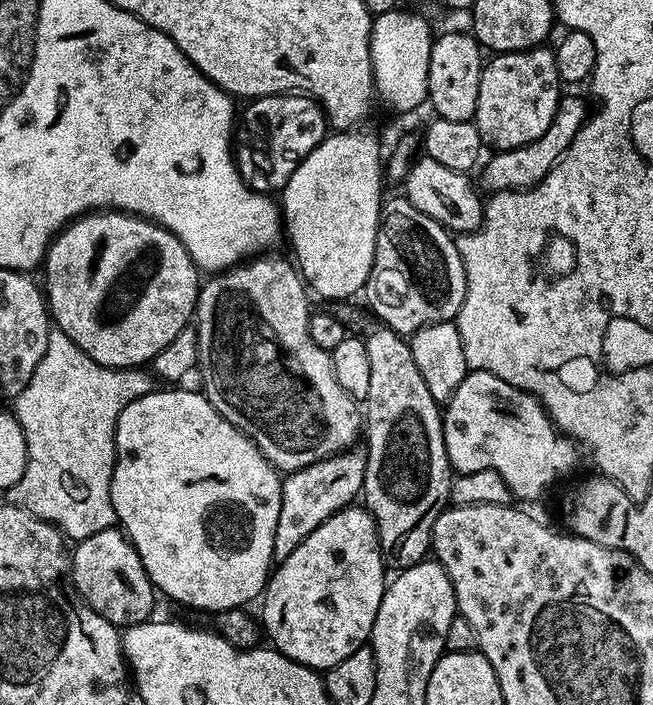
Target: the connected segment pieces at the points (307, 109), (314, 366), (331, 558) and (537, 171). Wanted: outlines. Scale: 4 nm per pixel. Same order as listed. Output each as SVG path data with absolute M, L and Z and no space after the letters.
M281 94L279 96L258 96L251 101L248 109L243 109L238 120L238 131L234 136L234 155L236 157L236 169L240 171L240 176L245 184L254 192L265 194L279 193L286 186L290 174L298 170L298 166L324 141L324 137L329 135L330 125L328 117L320 103L313 100L311 96L303 94Z
M261 254L234 268L209 275L201 283L200 293L196 299L194 327L198 334L198 354L200 355L198 373L200 372L200 380L204 383L202 385L204 397L212 403L214 410L218 410L218 414L222 414L222 418L226 418L226 422L230 422L235 428L242 430L242 434L249 436L271 464L281 473L287 474L297 472L299 468L305 468L319 460L327 460L337 452L351 449L362 436L362 408L354 397L346 394L346 390L342 390L342 385L338 383L338 377L334 375L332 354L322 350L322 346L318 346L318 342L314 342L310 334L312 321L310 307L308 308L310 292L304 277L294 267L291 259L283 260L280 256L272 255L276 254Z
M349 506L343 508L341 512L335 512L330 518L326 518L326 522L322 522L322 526L318 526L316 532L311 532L311 534L296 547L294 554L290 554L290 558L279 561L278 567L268 577L267 585L262 593L262 601L264 600L264 620L262 619L262 628L266 633L267 639L268 636L272 639L269 640L271 647L281 652L286 660L298 662L305 668L327 670L338 666L338 662L342 662L342 658L347 658L349 654L354 654L354 650L363 648L369 643L376 616L379 614L384 603L384 589L386 587L384 568L386 569L386 561L380 549L378 530L376 529L374 518L368 513L367 508L363 506Z
M561 95L554 118L550 126L546 126L546 134L526 146L511 148L505 152L496 152L492 157L485 159L482 164L484 173L481 174L479 183L484 183L483 191L488 194L497 192L511 192L525 188L535 188L540 181L546 178L546 174L556 165L557 160L564 155L564 151L574 142L578 130L587 122L590 115L590 107L580 96Z

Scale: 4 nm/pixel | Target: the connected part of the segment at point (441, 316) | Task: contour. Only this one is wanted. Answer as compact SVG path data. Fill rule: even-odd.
M397 194L393 200L385 199L380 209L380 225L376 235L376 253L372 263L372 272L368 275L366 293L368 304L377 316L379 323L393 328L401 336L411 337L419 328L431 324L446 324L455 321L462 310L466 298L466 274L460 252L456 249L453 233L441 226L434 218L422 214L418 206L408 201L408 197Z

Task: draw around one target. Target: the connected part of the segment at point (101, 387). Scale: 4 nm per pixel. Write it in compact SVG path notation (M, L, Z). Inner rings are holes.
M55 326L49 327L46 354L42 354L42 358L38 362L38 366L34 370L28 385L14 398L14 405L16 404L14 415L21 426L21 430L24 432L25 446L28 448L28 461L25 464L25 472L22 474L21 480L15 487L7 490L7 499L12 502L18 501L20 507L30 514L34 514L43 520L49 520L72 542L85 540L90 538L90 534L98 534L102 530L113 527L117 523L117 519L116 511L110 498L110 482L112 481L112 471L116 465L116 427L118 426L118 418L120 417L120 412L126 410L126 406L130 402L134 402L139 396L144 396L147 392L153 391L154 384L152 383L154 383L154 377L151 371L145 370L143 367L107 368L102 366L98 362L94 362L94 358L86 355L62 329Z

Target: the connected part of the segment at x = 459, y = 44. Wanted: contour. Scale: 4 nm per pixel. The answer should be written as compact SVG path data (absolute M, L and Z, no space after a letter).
M448 32L445 36L437 35L430 50L430 74L428 75L427 103L437 117L450 122L472 120L478 106L478 86L480 75L484 73L485 61L480 60L482 49L476 37L464 32Z

